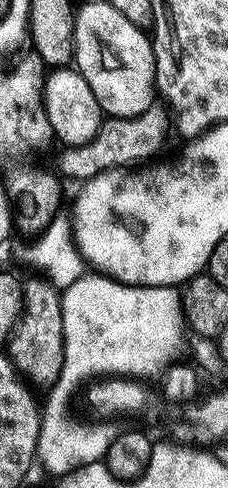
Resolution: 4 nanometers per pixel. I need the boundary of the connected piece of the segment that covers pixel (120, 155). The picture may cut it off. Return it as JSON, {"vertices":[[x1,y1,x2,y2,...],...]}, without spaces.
{"vertices":[[159,107,147,109,137,117,108,117,100,124,98,135,90,143,74,145,63,150,59,172,65,178,73,177,76,183,83,183,108,169,136,167,141,163,151,162,155,158,152,156,163,147,164,140,168,137,168,125,170,129,168,113]]}

